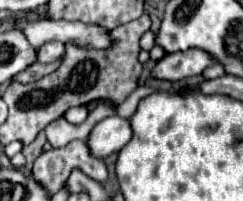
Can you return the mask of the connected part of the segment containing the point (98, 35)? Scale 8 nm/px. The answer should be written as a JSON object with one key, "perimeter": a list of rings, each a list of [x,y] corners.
{"perimeter":[[[37,19],[25,21],[19,27],[33,47],[41,47],[47,41],[61,41],[73,43],[85,49],[111,49],[113,39],[111,31],[101,25],[89,25],[81,21],[51,21],[51,19]]]}

